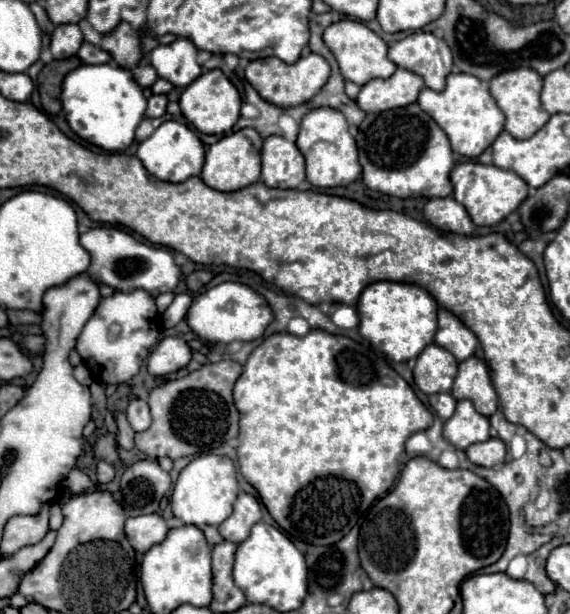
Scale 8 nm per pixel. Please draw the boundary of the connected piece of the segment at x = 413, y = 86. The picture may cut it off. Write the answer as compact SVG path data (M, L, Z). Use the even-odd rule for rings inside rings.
M396 69L388 79L368 81L356 101L364 113L380 113L386 109L406 107L418 99L424 79L408 69Z

